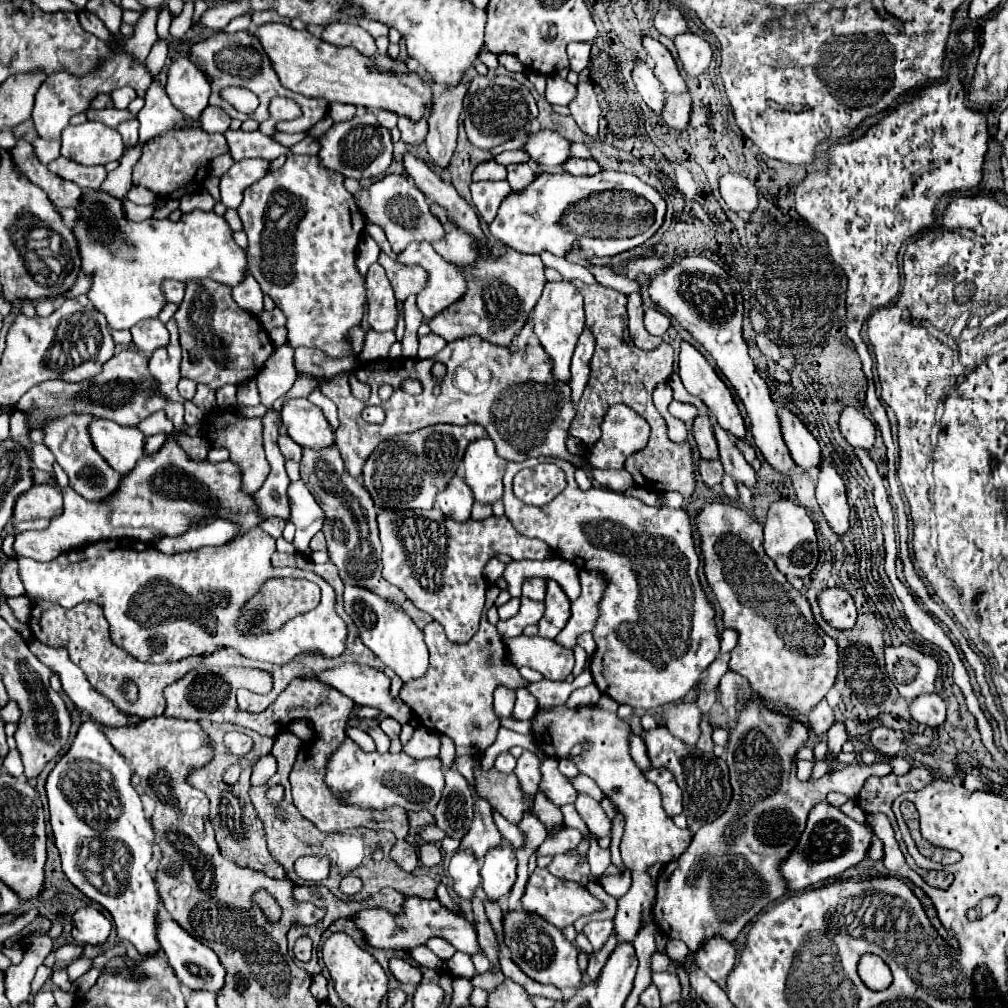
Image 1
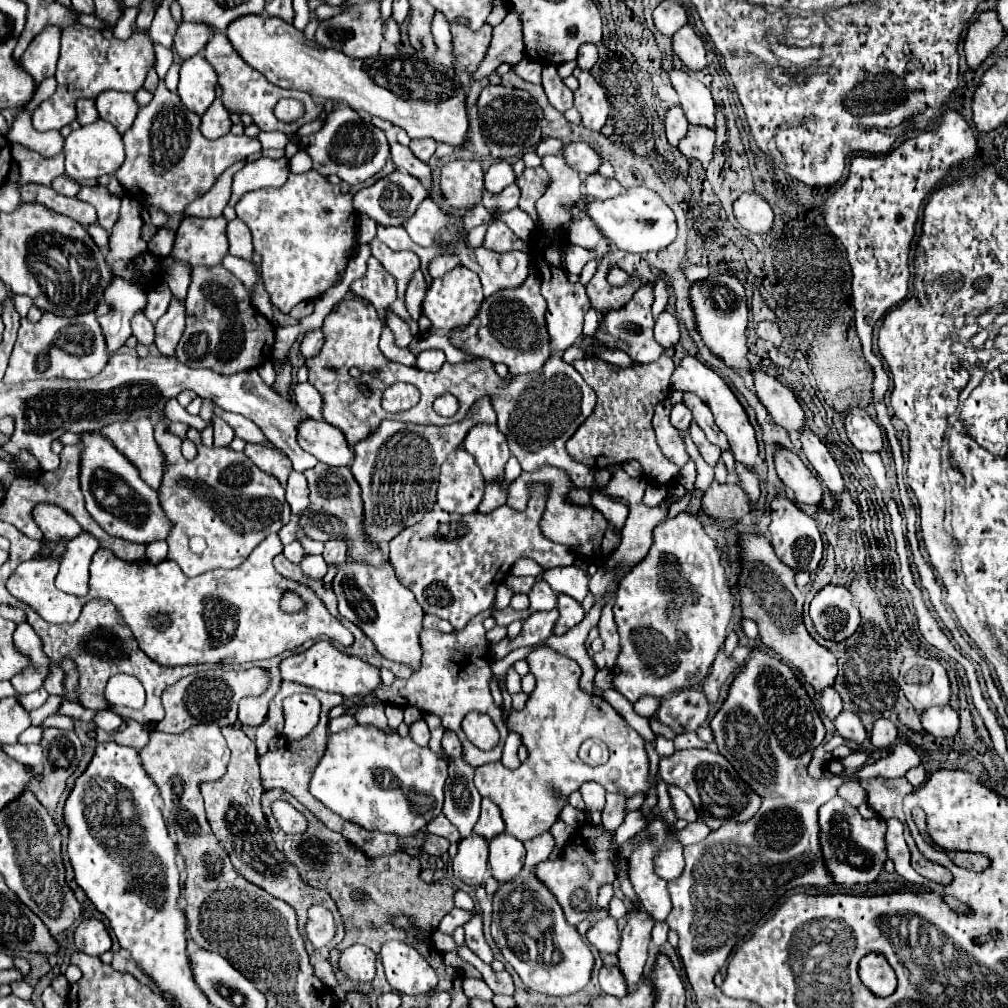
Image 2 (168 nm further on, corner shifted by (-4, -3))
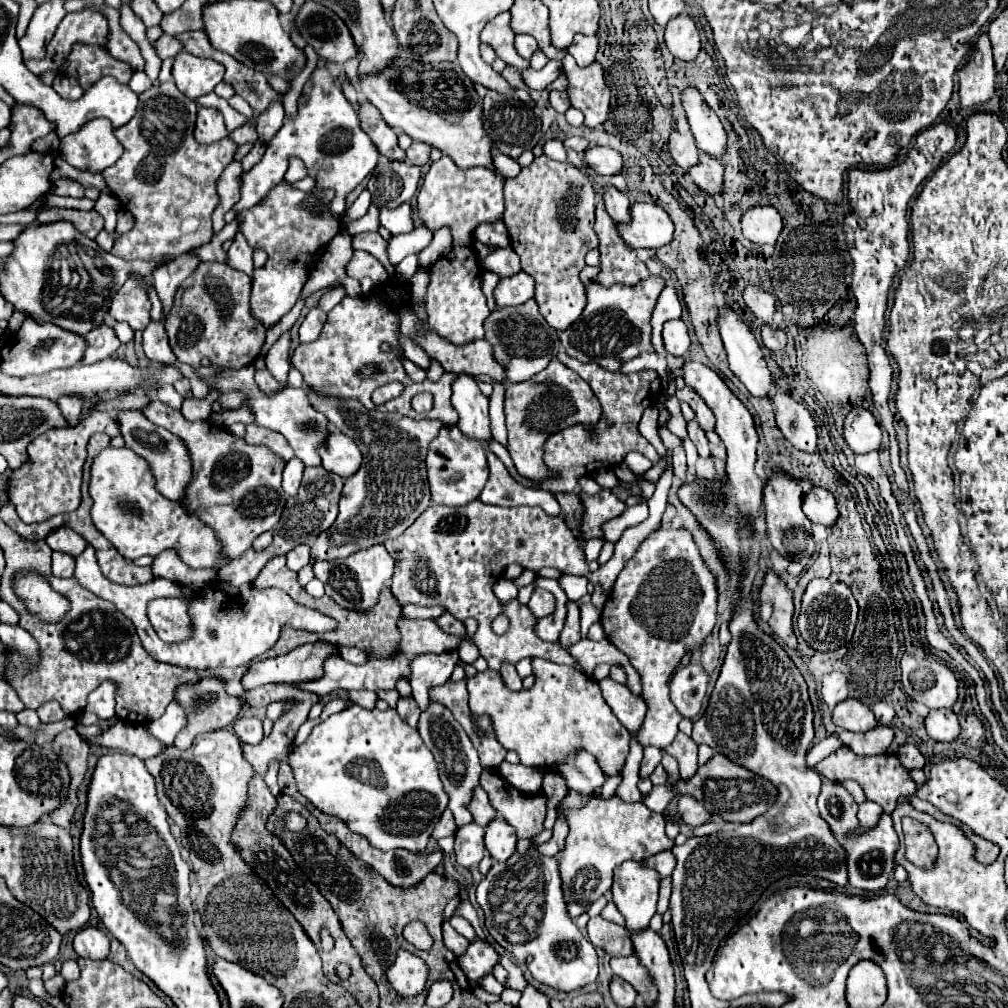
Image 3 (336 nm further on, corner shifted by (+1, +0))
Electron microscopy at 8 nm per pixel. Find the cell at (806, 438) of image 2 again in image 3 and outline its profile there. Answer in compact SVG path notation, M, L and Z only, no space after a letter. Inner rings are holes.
M780 390L774 392L770 400L776 412L776 426L786 440L798 450L816 452L816 426L810 412Z

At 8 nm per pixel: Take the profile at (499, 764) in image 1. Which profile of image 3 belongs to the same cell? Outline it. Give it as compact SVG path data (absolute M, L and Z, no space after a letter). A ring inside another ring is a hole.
M502 762L502 764L500 764L500 776L502 776L510 786L514 786L516 790L520 790L520 792L524 792L524 794L532 794L534 790L540 790L544 772L542 772L542 770L536 770L536 768L522 766L522 764Z

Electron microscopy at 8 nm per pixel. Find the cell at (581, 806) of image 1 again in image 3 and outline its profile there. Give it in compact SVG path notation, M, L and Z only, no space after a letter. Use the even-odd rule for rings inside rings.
M578 750L576 754L568 756L562 764L556 766L556 772L566 780L570 790L580 794L598 792L606 780L596 758L586 750Z

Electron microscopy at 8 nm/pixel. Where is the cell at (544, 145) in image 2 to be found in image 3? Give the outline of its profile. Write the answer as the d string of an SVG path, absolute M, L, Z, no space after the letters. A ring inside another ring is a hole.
M567 137L563 144L565 149L570 148L578 153L584 153L590 148L589 142L581 137Z

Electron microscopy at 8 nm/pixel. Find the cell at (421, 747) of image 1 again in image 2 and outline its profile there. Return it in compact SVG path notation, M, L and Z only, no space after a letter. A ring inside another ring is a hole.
M417 721L417 723L409 729L409 733L411 733L411 739L413 739L417 745L421 745L421 747L427 747L427 745L429 745L431 735L429 735L429 729L427 729L425 721Z

